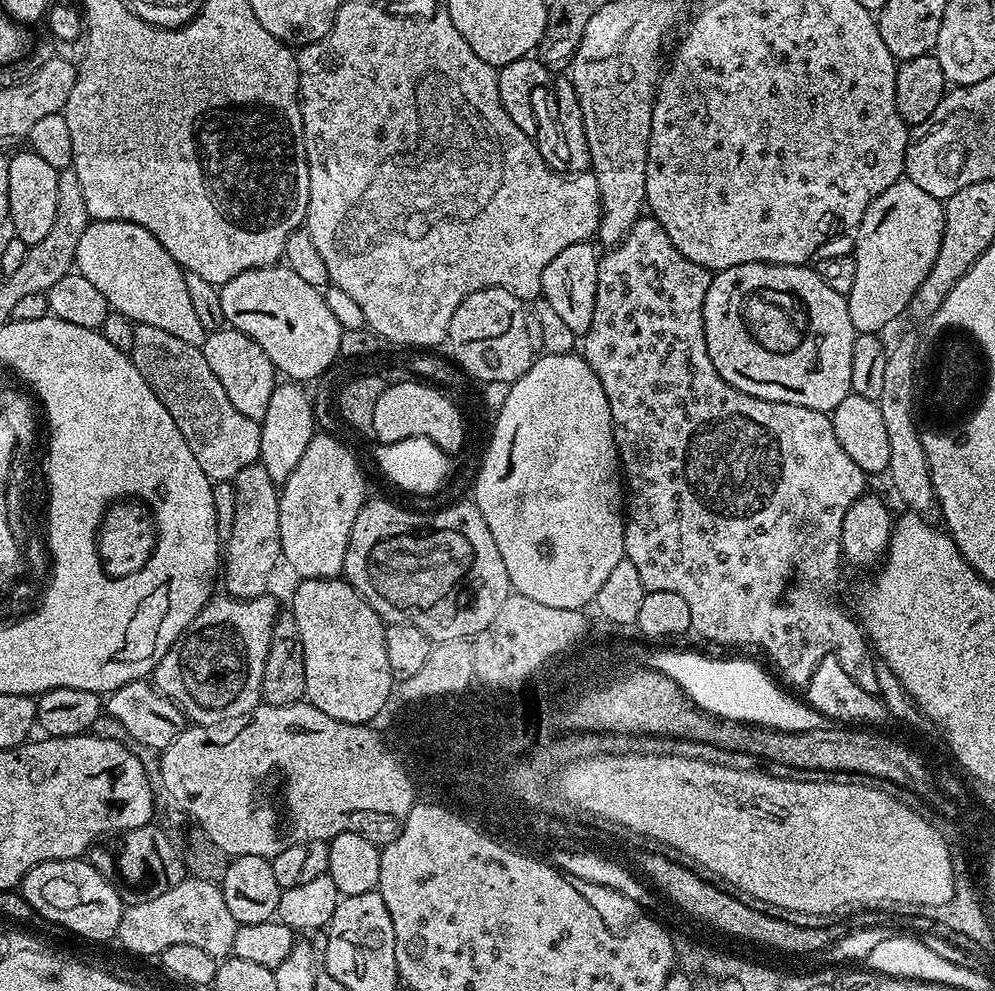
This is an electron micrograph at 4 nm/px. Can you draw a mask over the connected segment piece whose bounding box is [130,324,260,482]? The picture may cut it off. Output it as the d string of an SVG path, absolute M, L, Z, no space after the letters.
M138 324L132 330L130 359L162 406L166 406L170 418L174 418L174 426L182 430L186 446L190 446L194 459L209 480L235 481L246 466L259 461L259 423L230 406L222 382L214 378L214 370L210 370L210 362L206 362L201 349L190 346L190 342L182 342L182 338L174 338L174 334L166 334L166 330L158 330L158 326Z

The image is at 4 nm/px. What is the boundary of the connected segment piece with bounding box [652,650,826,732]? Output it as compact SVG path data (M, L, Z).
M652 650L652 664L664 668L668 676L676 676L704 708L716 708L716 712L728 712L728 716L752 716L752 720L768 720L768 724L784 724L787 732L796 728L817 728L826 726L826 719L807 703L787 696L762 669L748 660L711 660L696 652L662 652Z

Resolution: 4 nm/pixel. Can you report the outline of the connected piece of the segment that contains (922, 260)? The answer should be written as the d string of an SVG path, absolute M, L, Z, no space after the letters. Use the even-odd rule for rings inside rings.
M901 178L870 202L859 228L855 229L854 236L858 274L854 274L854 290L850 290L846 298L850 322L854 322L857 333L880 334L891 320L903 317L907 313L910 298L914 298L914 290L922 286L922 278L930 274L930 266L934 266L934 258L938 258L938 246L942 246L944 237L944 205L930 194L926 194L926 190L914 186L912 180Z

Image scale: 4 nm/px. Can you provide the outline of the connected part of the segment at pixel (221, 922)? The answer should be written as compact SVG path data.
M185 878L178 886L166 890L166 894L150 898L150 902L127 905L115 939L136 956L156 958L162 950L186 942L189 946L199 946L211 956L227 958L232 955L237 927L234 914L226 907L226 898L222 898L219 883Z

